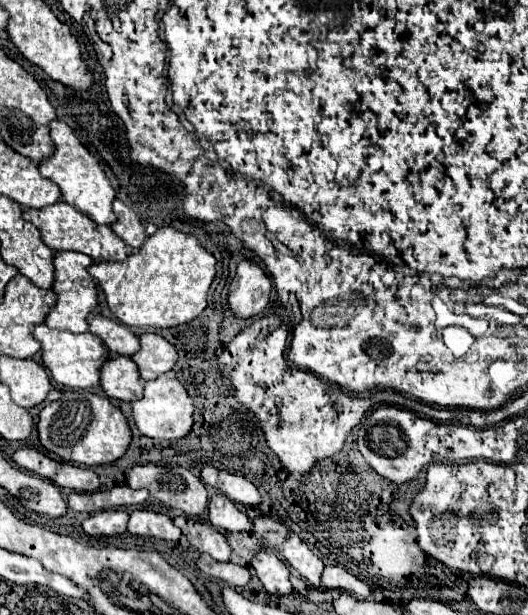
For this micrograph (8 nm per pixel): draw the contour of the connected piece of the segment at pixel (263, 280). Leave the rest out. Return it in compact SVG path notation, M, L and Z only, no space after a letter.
M243 259L229 287L229 309L239 319L249 319L267 307L269 295L271 279L265 269L251 259Z

